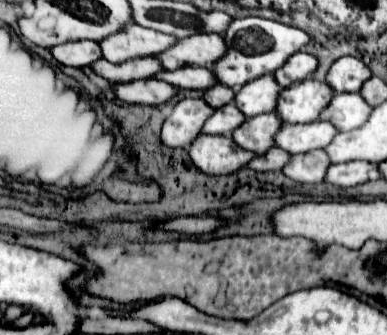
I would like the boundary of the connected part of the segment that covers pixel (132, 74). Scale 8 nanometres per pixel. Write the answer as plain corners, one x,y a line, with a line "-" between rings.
99,58
97,62
93,62
91,70
109,82
131,82
139,78
151,78
155,72
161,70
161,64
153,58
135,58
133,62
119,64
105,62
103,58

